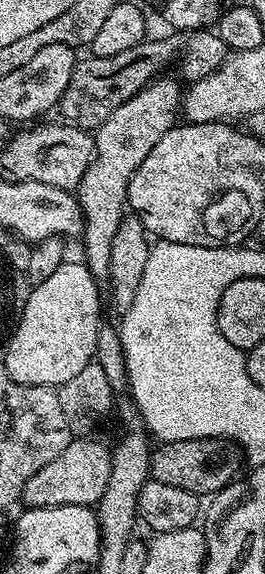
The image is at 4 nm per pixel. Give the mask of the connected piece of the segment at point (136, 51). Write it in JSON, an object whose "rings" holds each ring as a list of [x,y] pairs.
{"rings":[[[213,28],[196,29],[193,31],[174,31],[163,41],[147,39],[129,51],[116,55],[95,57],[86,55],[79,60],[72,71],[72,79],[68,79],[68,87],[64,87],[64,95],[58,100],[57,112],[62,112],[61,120],[71,125],[77,125],[87,131],[97,130],[98,126],[120,107],[120,103],[128,103],[136,91],[144,88],[149,81],[163,72],[165,65],[170,65],[179,57],[182,60],[181,76],[187,77],[187,82],[193,83],[204,79],[204,75],[212,75],[225,63],[228,50],[224,39],[220,39]]]}

